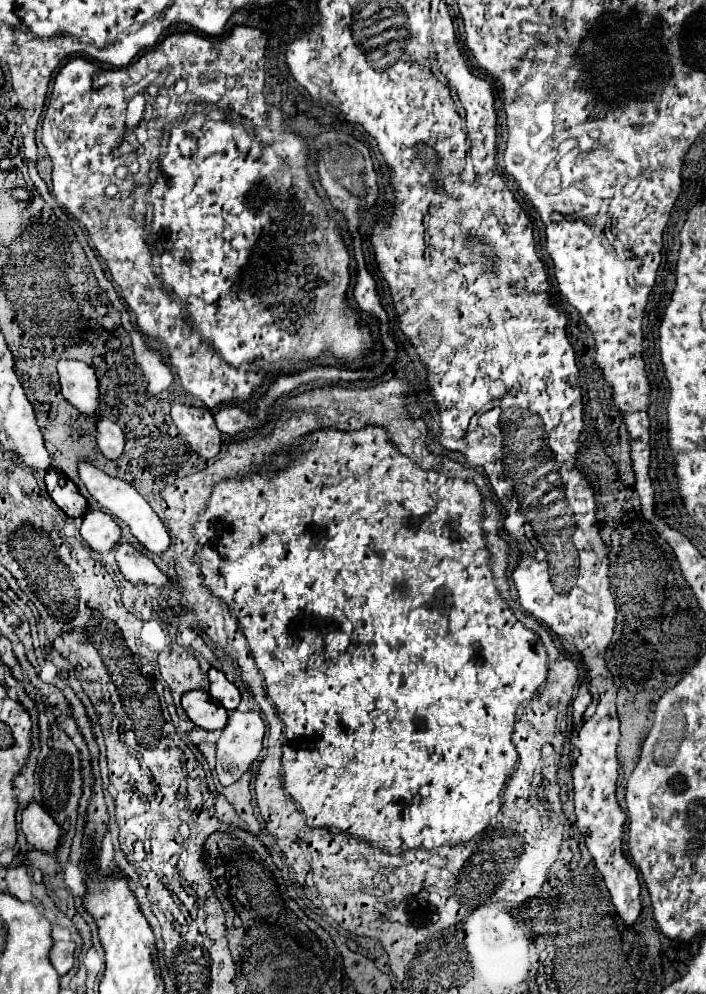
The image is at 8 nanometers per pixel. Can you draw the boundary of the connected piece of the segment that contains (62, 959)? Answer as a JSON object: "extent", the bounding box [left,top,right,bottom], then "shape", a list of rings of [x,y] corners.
{"extent":[50,941,76,975],"shape":[[[56,941],[52,945],[50,963],[60,975],[66,975],[72,969],[72,965],[74,965],[74,949],[76,949],[76,945],[72,941]]]}

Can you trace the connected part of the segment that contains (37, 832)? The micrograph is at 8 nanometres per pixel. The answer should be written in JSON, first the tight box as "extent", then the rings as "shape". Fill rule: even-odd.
{"extent":[20,801,60,853],"shape":[[[30,801],[22,811],[22,823],[20,823],[26,839],[30,845],[34,845],[40,851],[56,853],[60,827],[56,821],[42,809],[38,801]]]}

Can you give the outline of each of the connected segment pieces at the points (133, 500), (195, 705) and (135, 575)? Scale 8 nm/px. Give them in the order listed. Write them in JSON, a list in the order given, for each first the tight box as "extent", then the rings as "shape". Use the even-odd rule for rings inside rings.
[{"extent":[78,461,170,553],"shape":[[[78,461],[78,473],[80,473],[80,479],[82,483],[86,485],[88,493],[92,495],[92,499],[96,499],[110,515],[118,517],[120,521],[124,521],[128,527],[130,527],[130,533],[152,553],[164,553],[168,547],[170,547],[170,535],[168,531],[164,529],[160,517],[152,511],[152,507],[146,503],[146,499],[134,491],[132,485],[128,485],[126,481],[122,479],[116,479],[116,477],[110,477],[106,475],[104,471],[96,469],[92,463],[88,461]]]},{"extent":[182,689,226,731],"shape":[[[196,689],[182,695],[182,707],[192,723],[208,731],[220,731],[226,725],[226,709],[220,707],[206,691]]]},{"extent":[114,541,170,587],"shape":[[[122,541],[114,547],[116,553],[116,561],[122,569],[122,573],[126,575],[128,581],[132,583],[150,583],[156,587],[170,587],[170,579],[168,575],[164,575],[152,559],[148,559],[146,555],[142,555],[140,551],[136,551],[130,543]]]}]

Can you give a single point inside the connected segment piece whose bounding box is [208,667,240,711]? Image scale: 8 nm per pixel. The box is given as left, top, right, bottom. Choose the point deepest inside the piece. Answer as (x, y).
(221, 689)

